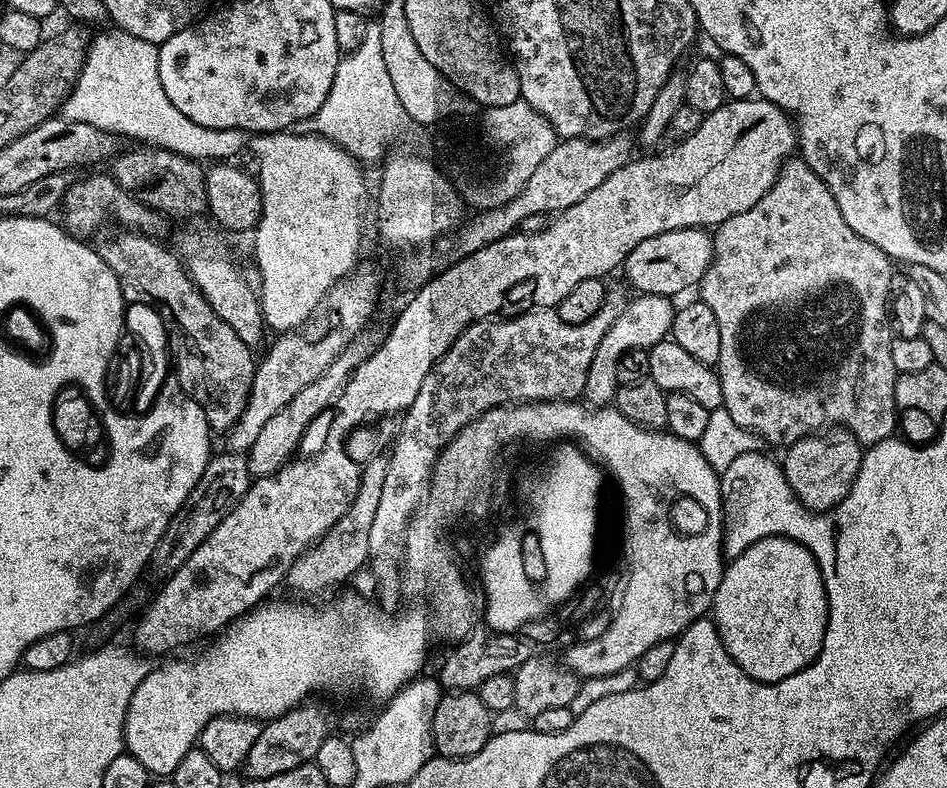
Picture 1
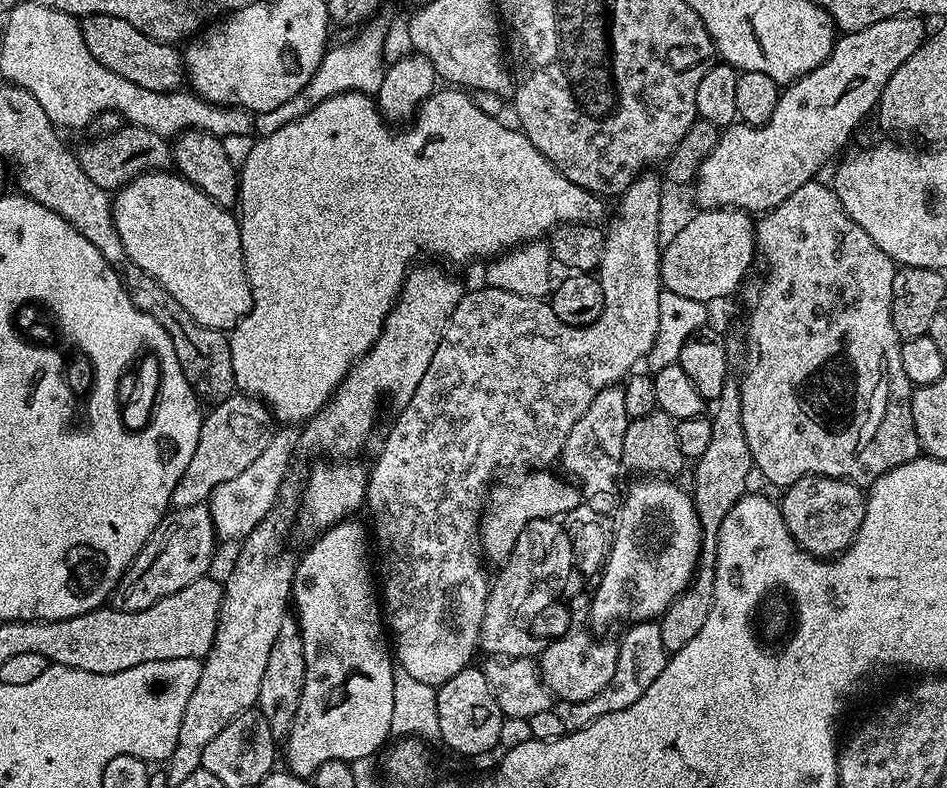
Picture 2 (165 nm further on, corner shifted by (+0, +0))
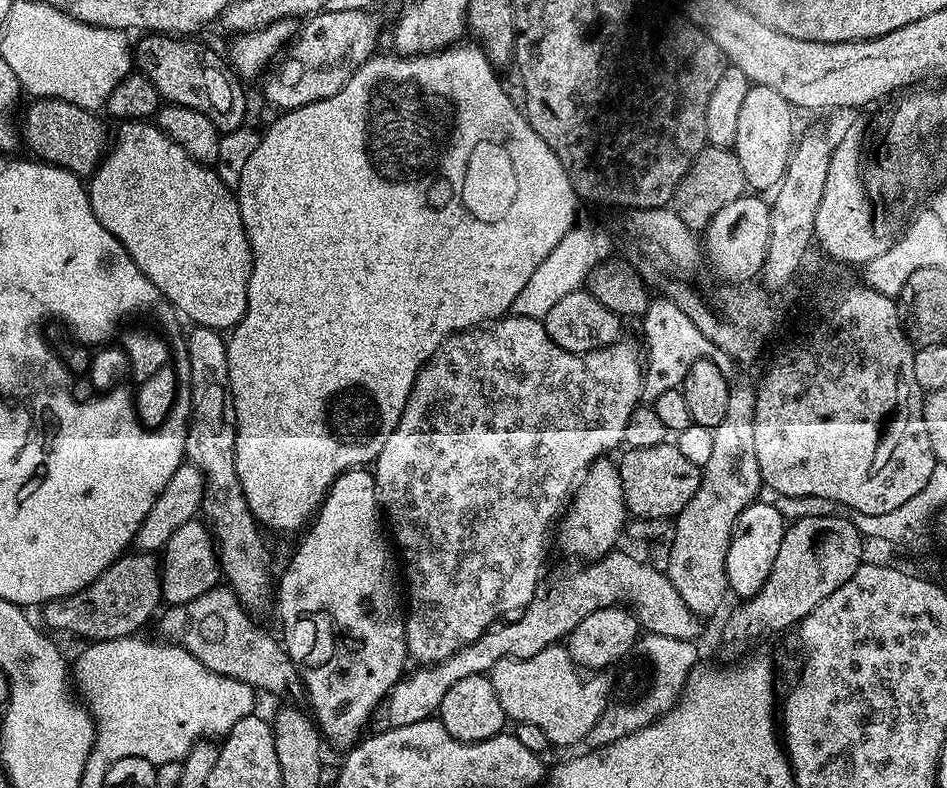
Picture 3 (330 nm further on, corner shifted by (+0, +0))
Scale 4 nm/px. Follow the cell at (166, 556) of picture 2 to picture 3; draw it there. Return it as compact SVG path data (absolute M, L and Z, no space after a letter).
M151 552L132 555L121 556L102 574L98 574L94 582L90 582L74 595L54 598L43 605L43 627L53 633L65 632L68 636L81 636L84 642L117 640L123 636L137 635L141 631L140 627L152 615L152 619L157 615L162 604L160 564Z

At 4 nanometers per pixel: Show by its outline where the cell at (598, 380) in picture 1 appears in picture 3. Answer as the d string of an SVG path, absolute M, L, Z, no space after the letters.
M601 458L590 465L588 471L584 473L583 480L576 485L574 495L571 497L570 503L558 524L558 532L560 528L560 548L566 555L573 556L576 562L600 560L606 553L613 551L619 545L616 543L622 540L625 535L625 525L630 519L630 513L624 504L622 478L617 461L608 459Z

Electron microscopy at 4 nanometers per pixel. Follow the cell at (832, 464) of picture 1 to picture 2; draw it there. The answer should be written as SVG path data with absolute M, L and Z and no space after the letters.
M803 476L779 497L780 513L790 534L811 556L836 558L854 542L864 517L866 492L859 484L829 476Z

